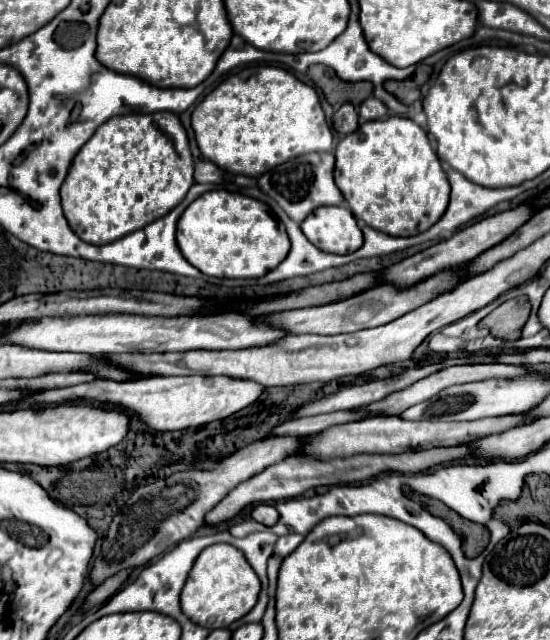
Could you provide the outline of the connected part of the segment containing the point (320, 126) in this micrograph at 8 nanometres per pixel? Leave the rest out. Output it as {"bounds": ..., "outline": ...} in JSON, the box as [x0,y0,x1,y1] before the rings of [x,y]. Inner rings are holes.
{"bounds":[191,65,333,177],"outline":[[[251,65],[239,73],[229,75],[195,107],[191,115],[191,127],[205,159],[213,161],[225,171],[247,177],[259,177],[297,155],[307,155],[311,151],[325,153],[333,149],[333,133],[325,121],[317,91],[311,85],[299,81],[287,69],[275,65]]]}

